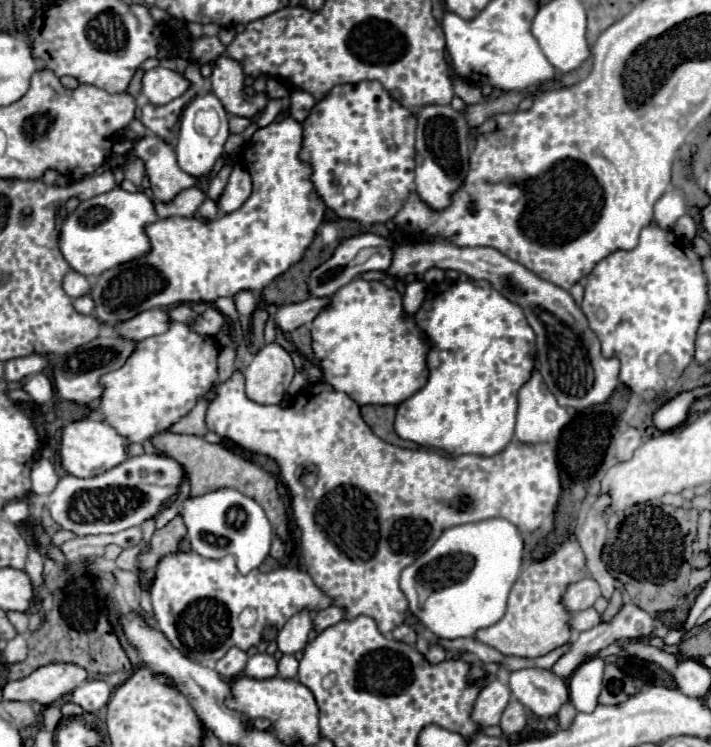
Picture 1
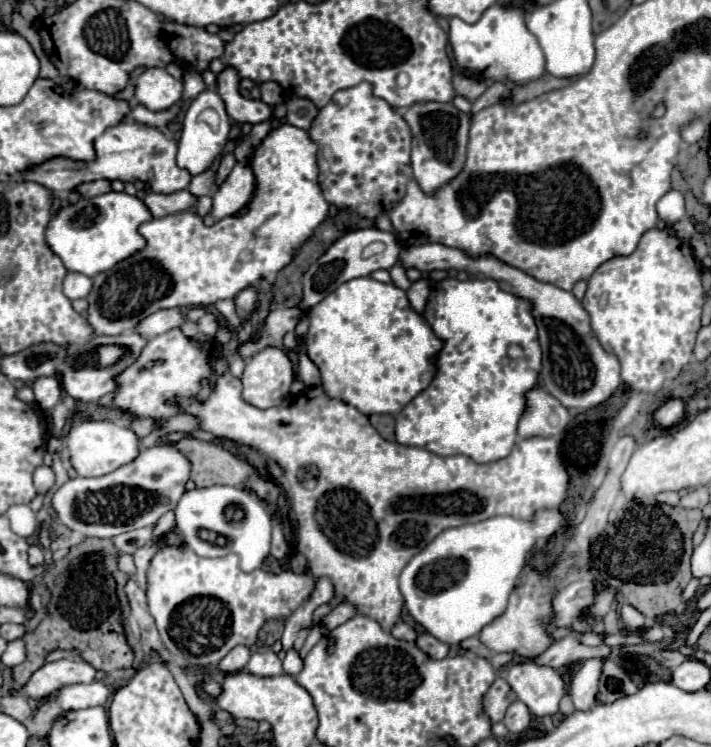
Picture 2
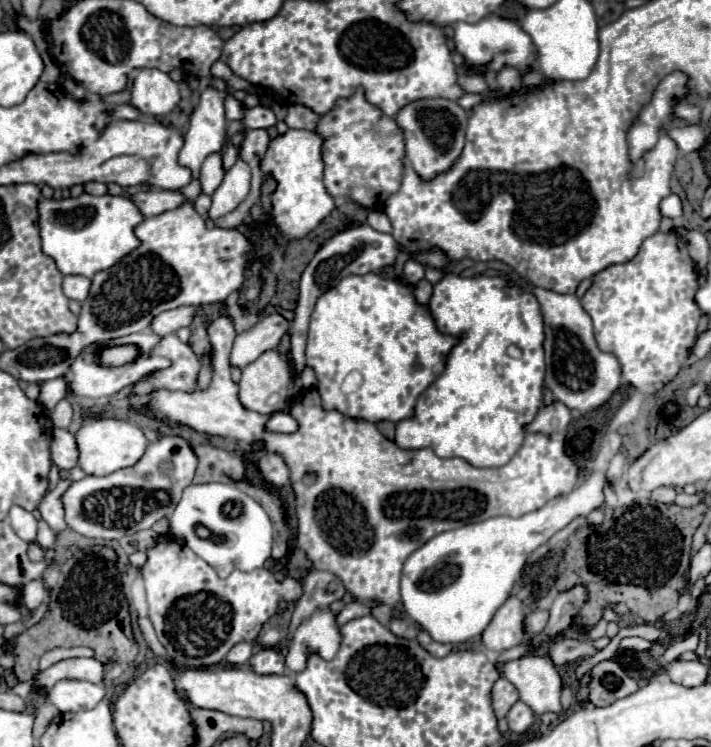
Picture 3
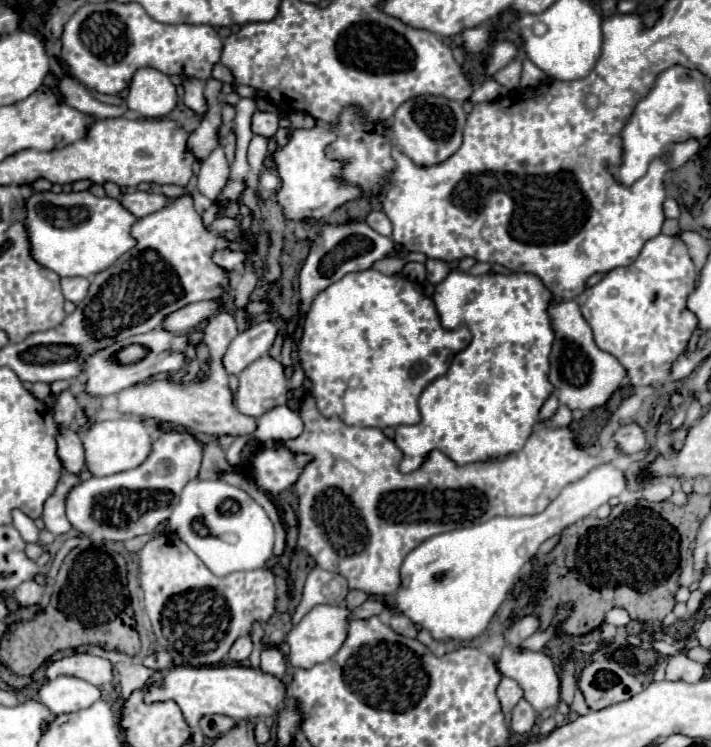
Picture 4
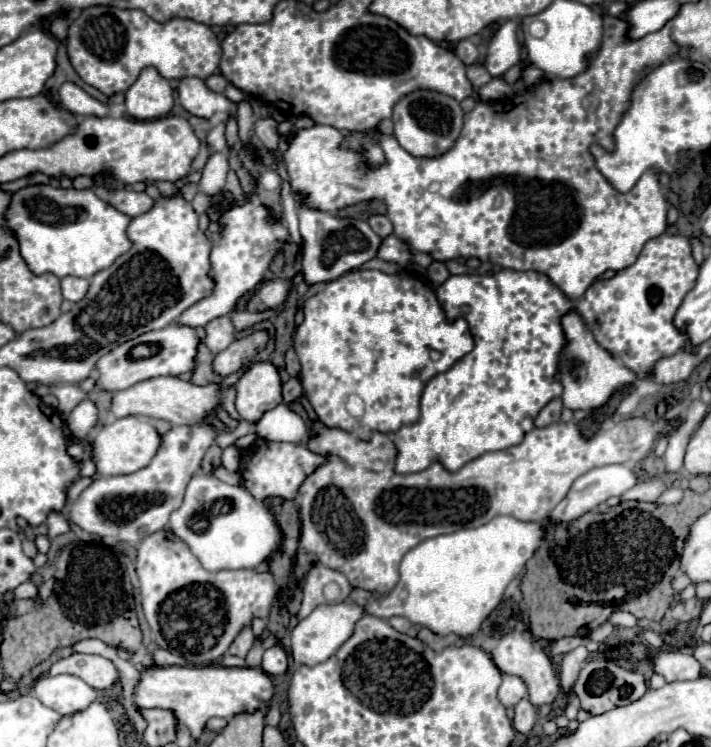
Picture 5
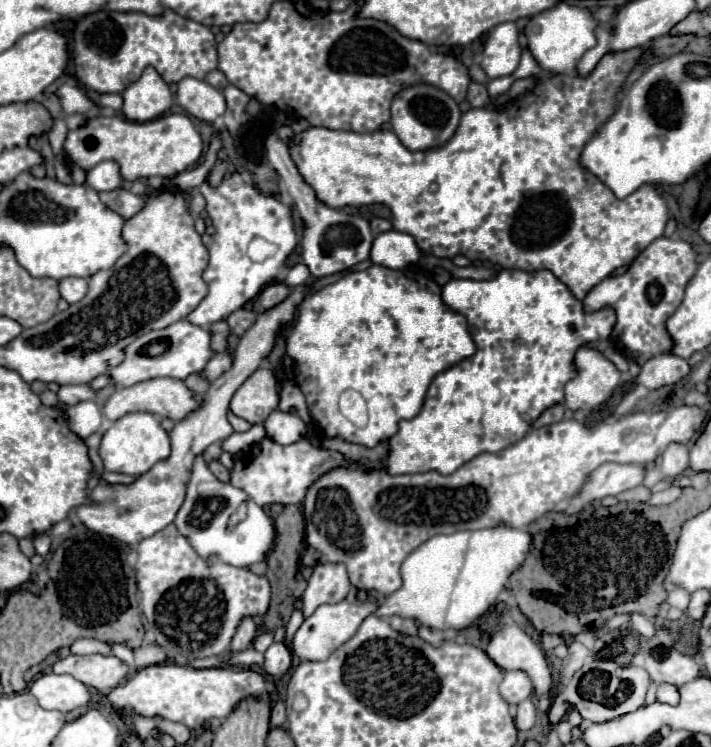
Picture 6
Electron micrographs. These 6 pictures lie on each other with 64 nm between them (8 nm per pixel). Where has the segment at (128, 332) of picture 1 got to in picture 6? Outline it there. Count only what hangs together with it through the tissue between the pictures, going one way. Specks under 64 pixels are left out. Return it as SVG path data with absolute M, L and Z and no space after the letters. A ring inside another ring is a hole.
M226 174L220 186L212 188L208 182L200 186L202 196L206 198L206 212L212 218L216 228L214 244L210 246L210 264L204 272L204 280L210 282L208 296L186 316L190 324L208 326L218 320L226 320L234 310L242 308L248 300L256 298L268 282L284 268L284 260L294 252L300 242L302 222L292 214L292 206L284 204L276 196L260 194L252 184L248 184L244 174ZM254 238L264 238L278 246L276 256L266 258L266 262L252 262L246 254L248 244Z

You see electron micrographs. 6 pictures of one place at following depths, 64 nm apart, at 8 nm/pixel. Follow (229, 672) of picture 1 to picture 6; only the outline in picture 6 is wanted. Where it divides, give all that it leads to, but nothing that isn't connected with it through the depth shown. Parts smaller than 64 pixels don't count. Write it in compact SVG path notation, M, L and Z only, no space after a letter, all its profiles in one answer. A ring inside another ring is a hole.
M244 618L244 620L240 622L234 638L232 638L232 646L230 646L232 652L242 652L242 650L250 648L252 642L254 642L254 638L256 638L256 632L258 632L258 630L256 630L254 620L252 620L252 618Z

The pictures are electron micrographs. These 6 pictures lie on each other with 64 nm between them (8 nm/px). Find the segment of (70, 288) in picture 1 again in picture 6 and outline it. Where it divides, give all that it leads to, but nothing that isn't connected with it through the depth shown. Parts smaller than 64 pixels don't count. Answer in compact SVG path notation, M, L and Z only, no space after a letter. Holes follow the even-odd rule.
M64 278L60 280L60 294L66 302L74 304L80 302L88 292L88 280L86 278Z

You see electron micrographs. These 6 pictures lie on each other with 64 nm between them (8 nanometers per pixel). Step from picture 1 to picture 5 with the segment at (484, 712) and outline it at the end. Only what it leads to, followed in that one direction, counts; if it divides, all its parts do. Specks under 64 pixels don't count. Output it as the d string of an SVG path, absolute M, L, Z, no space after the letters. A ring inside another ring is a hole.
M504 676L500 690L498 690L498 698L506 708L514 708L522 698L526 698L528 690L524 688L524 682L518 676Z

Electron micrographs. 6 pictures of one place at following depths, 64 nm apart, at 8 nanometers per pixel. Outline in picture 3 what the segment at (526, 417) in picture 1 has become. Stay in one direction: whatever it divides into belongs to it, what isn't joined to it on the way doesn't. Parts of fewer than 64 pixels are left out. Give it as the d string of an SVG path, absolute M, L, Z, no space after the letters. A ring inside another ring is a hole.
M554 400L548 406L540 406L534 420L524 426L524 432L540 432L540 434L552 434L552 432L564 432L570 424L570 410Z

